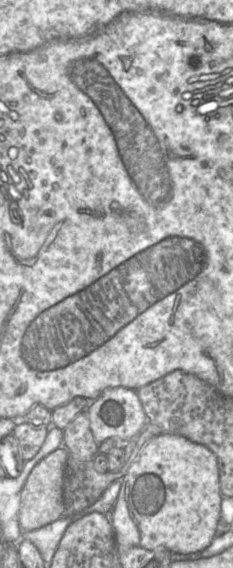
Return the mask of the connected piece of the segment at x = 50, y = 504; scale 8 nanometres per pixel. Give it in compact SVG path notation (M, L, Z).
M62 445L39 461L27 477L21 491L19 511L19 525L23 532L39 529L63 516L63 476L68 455Z

